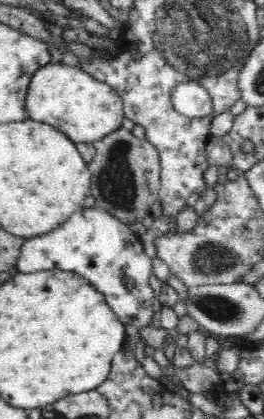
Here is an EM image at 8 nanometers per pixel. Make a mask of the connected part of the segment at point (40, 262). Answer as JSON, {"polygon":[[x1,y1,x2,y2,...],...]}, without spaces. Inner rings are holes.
{"polygon":[[95,205,90,207,83,207,79,209,77,213,73,213,71,217,68,217,63,224,53,228,49,233,44,233,40,236,35,236,32,238,26,238,24,244,22,245,18,262,16,263,16,268,19,273,37,273,40,271,51,271,58,269,66,272,73,272,82,278,85,278,89,281,98,292,101,292,105,296,105,302,109,304,109,307,115,312,119,321,122,321,125,325,134,325,139,330,144,327,149,327,151,325,151,320,155,315,155,310,153,310,153,302,155,299,156,290,152,288,153,284,151,280,153,279,152,266,153,261,145,254,145,249,143,248,143,242,135,232,131,230,130,224,127,222,122,222,120,219,117,219,112,213,105,211,105,209]]}

